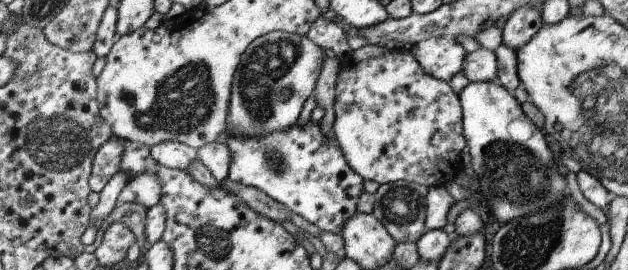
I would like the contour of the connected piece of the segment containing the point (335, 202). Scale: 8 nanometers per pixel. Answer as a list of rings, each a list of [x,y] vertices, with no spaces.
[[[320,122],[295,124],[287,127],[287,130],[275,131],[264,138],[236,137],[231,129],[227,128],[222,139],[232,154],[228,179],[264,191],[272,199],[283,203],[291,212],[302,215],[304,219],[320,227],[323,233],[340,234],[345,221],[358,212],[357,203],[364,192],[364,179],[348,165],[343,148],[335,139],[327,137]]]

